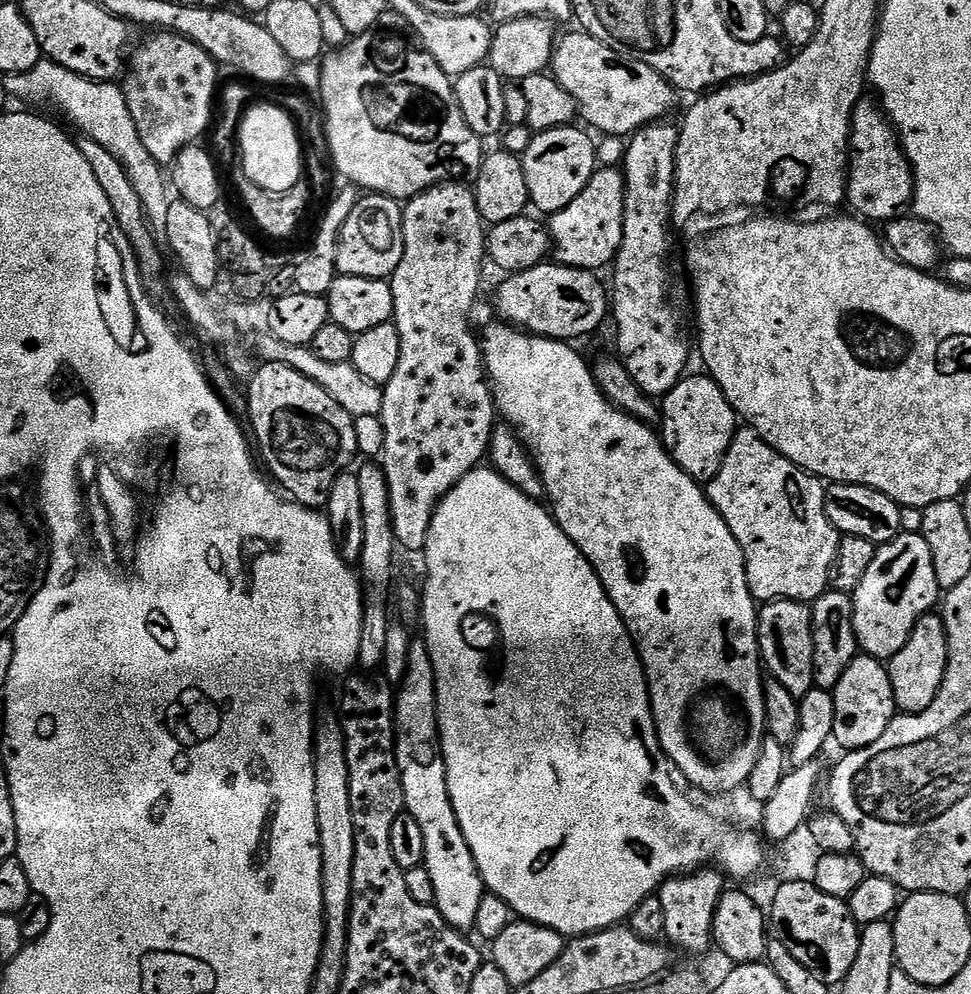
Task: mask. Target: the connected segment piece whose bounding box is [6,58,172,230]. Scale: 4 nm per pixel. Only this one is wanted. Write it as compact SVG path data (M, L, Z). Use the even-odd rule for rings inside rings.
M41 58L34 70L7 77L6 87L9 97L16 99L17 96L28 104L49 104L57 108L77 128L77 133L98 142L98 146L106 146L106 150L110 150L110 154L122 162L134 190L138 190L138 198L142 198L149 225L156 230L164 229L166 214L172 205L170 184L165 169L156 164L146 146L142 146L142 138L138 138L138 128L134 126L134 118L130 118L130 110L119 83L91 80L66 70L66 66L58 66L58 62Z

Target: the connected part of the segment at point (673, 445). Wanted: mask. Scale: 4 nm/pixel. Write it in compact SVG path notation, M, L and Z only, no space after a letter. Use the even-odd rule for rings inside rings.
M685 375L678 386L674 386L674 390L663 397L662 439L664 447L672 455L672 461L681 470L698 482L707 482L716 477L718 470L722 470L726 450L730 450L730 442L738 427L738 417L726 394L722 394L711 376L692 375Z

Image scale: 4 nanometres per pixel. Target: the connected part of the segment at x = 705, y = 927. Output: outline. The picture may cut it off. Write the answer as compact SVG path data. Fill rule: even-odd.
M705 866L695 872L673 876L660 885L658 895L666 921L664 936L673 949L681 948L692 956L704 956L708 951L713 951L712 927L718 902L726 891L724 880L726 881L726 876L723 871Z

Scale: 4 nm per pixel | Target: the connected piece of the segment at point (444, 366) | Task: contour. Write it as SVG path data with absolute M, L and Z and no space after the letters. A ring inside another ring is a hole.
M449 182L447 184L435 184L432 188L413 196L403 205L404 221L402 222L402 234L404 235L404 249L402 250L402 262L392 271L390 283L394 294L394 323L398 330L398 338L402 338L402 358L398 358L398 370L394 370L394 378L390 378L388 384L383 385L384 397L382 398L380 421L384 427L384 451L382 453L382 467L386 474L386 482L390 490L390 510L392 511L392 525L396 535L397 545L408 552L423 553L426 546L426 538L430 534L430 522L434 518L436 508L442 502L442 498L455 486L466 474L481 467L480 460L489 455L492 443L492 434L498 424L496 402L492 399L492 385L486 379L484 366L484 349L478 336L472 333L472 311L476 308L476 299L480 296L480 279L484 276L484 264L486 265L486 225L476 201L475 191L467 183Z

